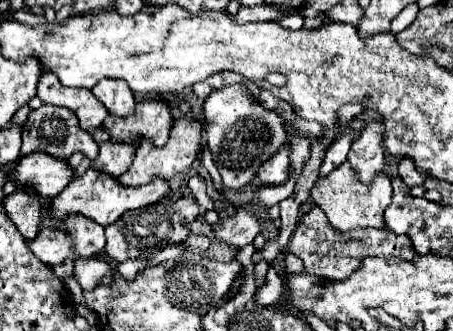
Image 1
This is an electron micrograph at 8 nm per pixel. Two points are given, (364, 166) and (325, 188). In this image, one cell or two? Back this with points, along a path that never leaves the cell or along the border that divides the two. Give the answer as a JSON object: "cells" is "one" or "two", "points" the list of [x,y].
{"cells":"two","points":[[346,162],[351,165],[356,177],[367,186],[370,186],[373,180],[383,171]]}

